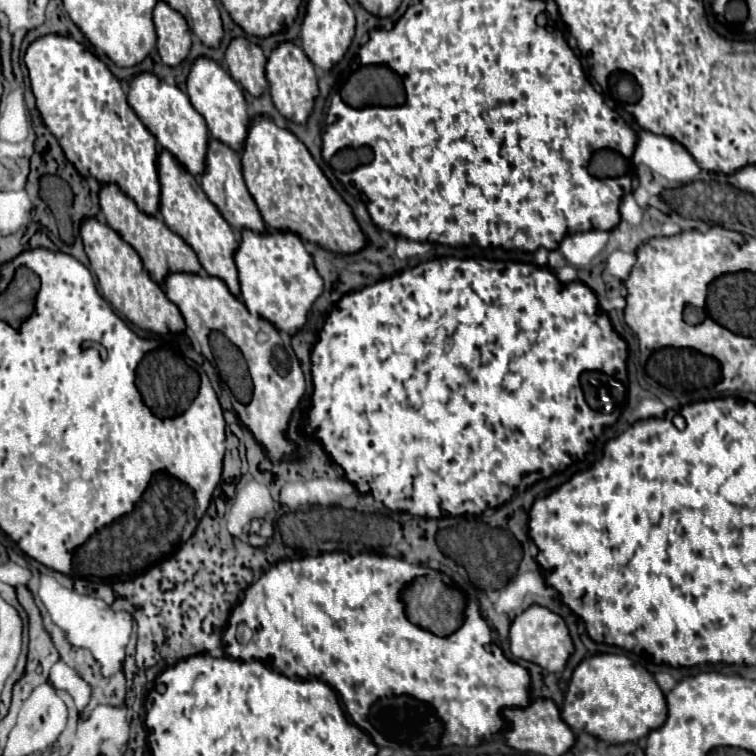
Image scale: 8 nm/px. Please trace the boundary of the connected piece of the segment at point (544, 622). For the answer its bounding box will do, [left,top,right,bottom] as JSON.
[509,606,573,672]

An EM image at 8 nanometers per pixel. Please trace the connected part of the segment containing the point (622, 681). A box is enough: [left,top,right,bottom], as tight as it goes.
[561,654,667,744]

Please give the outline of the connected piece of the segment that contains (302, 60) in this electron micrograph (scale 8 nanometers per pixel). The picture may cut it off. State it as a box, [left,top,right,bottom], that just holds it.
[265,42,317,124]

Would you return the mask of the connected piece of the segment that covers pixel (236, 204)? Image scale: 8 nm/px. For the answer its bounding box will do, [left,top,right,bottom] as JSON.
[201,138,265,232]

